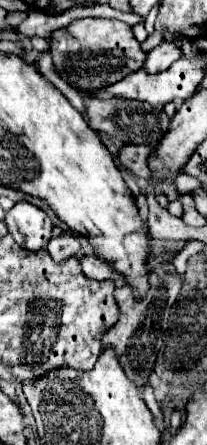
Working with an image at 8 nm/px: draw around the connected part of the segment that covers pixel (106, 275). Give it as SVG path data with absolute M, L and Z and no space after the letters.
M84 255L82 257L82 271L84 271L86 277L98 279L98 281L102 281L102 279L118 281L118 279L122 279L118 275L118 271L116 269L112 271L112 265L108 265L108 261L100 259L98 255Z

